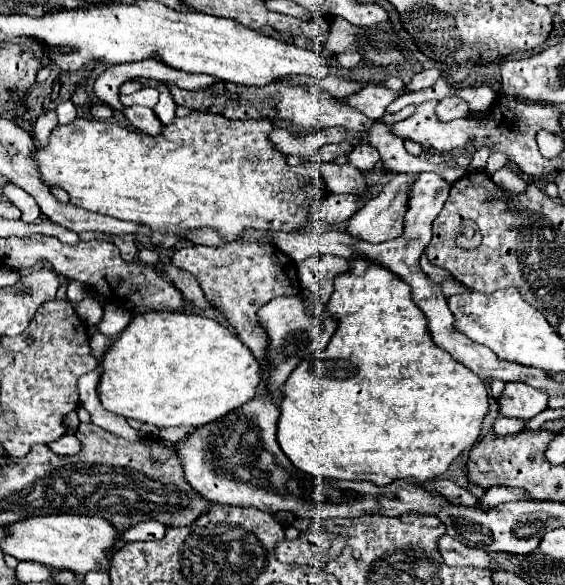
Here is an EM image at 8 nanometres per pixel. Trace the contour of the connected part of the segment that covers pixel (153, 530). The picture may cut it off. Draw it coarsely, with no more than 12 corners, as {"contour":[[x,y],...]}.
{"contour":[[145,520],[121,532],[121,542],[157,540],[165,528],[157,520]]}

